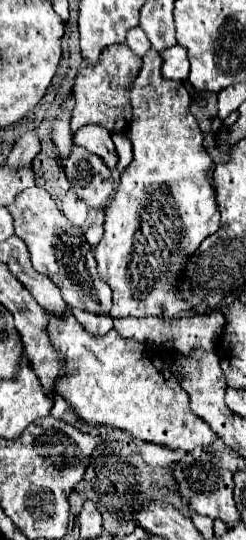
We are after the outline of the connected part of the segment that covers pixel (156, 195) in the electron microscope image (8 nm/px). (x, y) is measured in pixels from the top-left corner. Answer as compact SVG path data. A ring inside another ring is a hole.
M151 50L143 58L141 74L133 80L129 96L133 106L129 128L133 162L123 170L119 186L105 208L105 234L95 248L95 258L99 274L113 290L111 318L157 316L163 320L175 320L191 310L177 288L183 278L183 270L201 242L221 228L215 190L207 180L211 158L203 148L203 132L195 116L189 112L189 94L181 82L161 78L161 56L157 50Z

